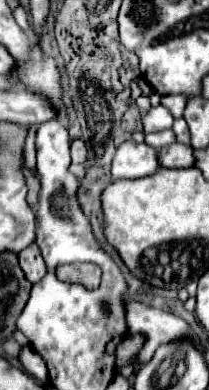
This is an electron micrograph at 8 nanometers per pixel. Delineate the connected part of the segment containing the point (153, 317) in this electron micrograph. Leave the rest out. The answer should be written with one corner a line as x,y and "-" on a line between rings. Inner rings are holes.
126,297
126,327
128,335
140,333
146,337
142,349
136,355
136,363
146,363
160,343
168,343
192,333
184,319
130,297

